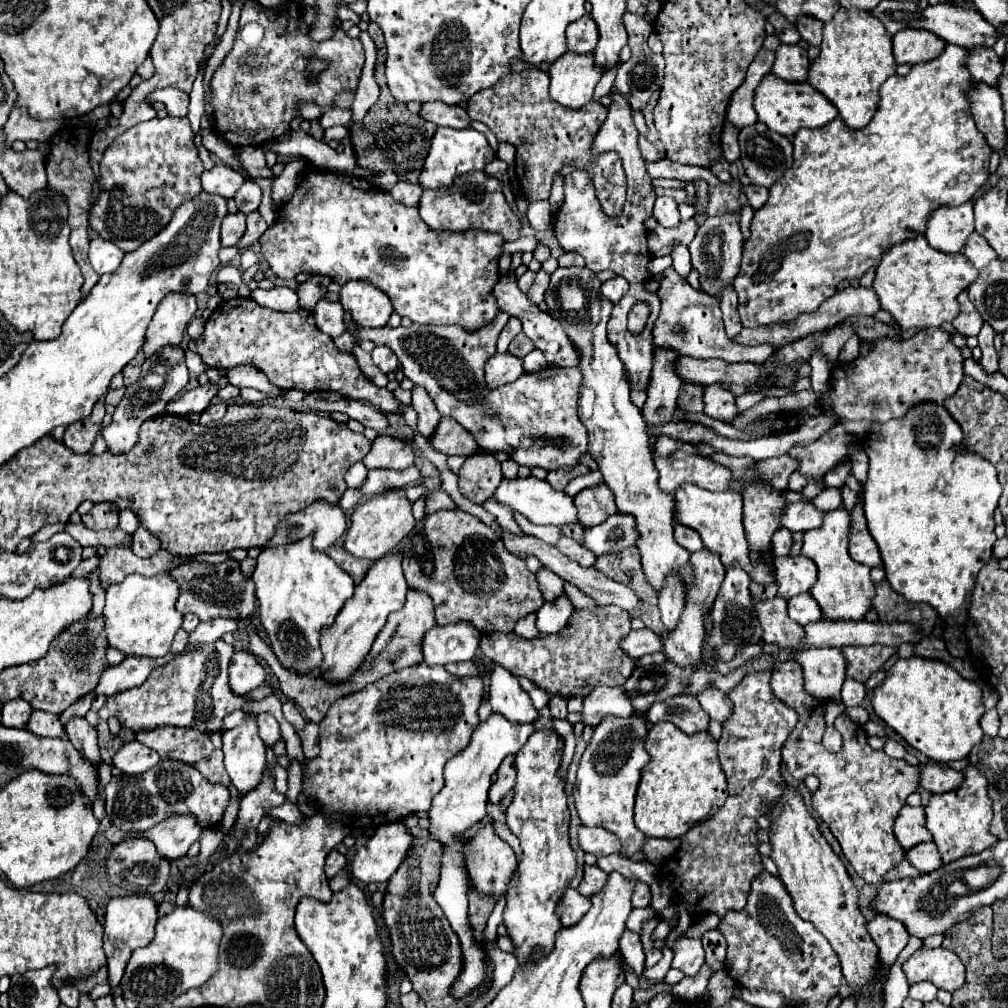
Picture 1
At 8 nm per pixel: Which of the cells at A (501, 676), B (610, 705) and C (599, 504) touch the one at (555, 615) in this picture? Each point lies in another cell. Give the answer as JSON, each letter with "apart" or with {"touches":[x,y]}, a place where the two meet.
{"A":"apart","B":"apart","C":"apart"}

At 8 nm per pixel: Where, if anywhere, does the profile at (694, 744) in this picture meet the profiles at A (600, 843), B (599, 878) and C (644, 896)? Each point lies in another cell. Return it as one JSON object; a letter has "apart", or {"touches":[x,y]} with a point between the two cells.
{"A":"apart","B":"apart","C":"apart"}

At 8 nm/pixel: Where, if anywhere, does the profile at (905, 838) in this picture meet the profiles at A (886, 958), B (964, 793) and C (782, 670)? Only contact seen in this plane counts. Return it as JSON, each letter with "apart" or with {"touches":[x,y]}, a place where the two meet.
{"A":"apart","B":{"touches":[925,823]},"C":{"touches":[894,831]}}

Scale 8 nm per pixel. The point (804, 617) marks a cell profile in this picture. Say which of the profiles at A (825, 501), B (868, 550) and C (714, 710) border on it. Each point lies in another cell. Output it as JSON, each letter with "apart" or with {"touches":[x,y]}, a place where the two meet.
{"A":"apart","B":"apart","C":"apart"}

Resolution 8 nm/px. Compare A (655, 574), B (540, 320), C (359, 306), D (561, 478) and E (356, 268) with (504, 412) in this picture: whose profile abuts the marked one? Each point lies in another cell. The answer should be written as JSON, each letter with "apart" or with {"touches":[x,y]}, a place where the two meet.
{"A":{"touches":[578,402]},"B":{"touches":[562,367]},"C":{"touches":[373,327]},"D":{"touches":[564,466]},"E":{"touches":[457,324]}}

